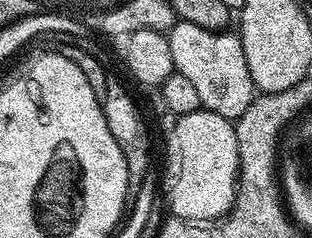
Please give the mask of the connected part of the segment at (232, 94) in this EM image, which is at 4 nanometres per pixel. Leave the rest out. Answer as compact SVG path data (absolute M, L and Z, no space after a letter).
M176 20L167 33L167 38L169 52L173 55L175 72L186 75L193 82L196 91L199 92L203 108L222 117L237 119L245 111L245 107L249 107L249 103L255 100L257 90L249 75L249 63L245 63L245 51L238 32L206 29L197 27L197 23Z

